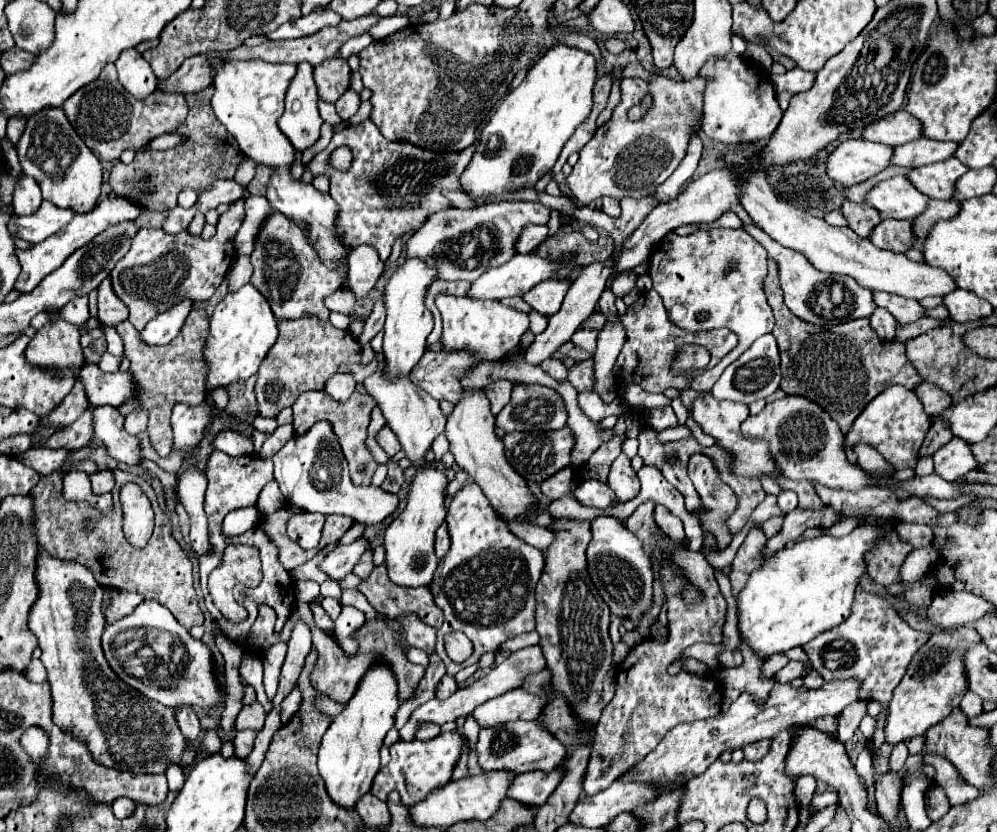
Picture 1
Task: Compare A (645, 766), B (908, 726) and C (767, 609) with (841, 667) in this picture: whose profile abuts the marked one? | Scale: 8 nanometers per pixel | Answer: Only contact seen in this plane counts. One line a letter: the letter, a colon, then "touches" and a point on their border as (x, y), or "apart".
A: touches (849, 678)
B: touches (907, 667)
C: touches (839, 623)

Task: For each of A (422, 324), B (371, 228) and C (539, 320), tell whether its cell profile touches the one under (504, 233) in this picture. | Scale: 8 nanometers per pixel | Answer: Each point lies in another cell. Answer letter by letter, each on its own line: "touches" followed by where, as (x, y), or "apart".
A: touches (425, 264)
B: touches (433, 213)
C: apart

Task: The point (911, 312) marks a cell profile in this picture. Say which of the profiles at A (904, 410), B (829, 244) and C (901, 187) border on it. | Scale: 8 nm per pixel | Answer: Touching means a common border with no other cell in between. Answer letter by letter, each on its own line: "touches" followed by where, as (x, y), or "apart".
A: apart
B: touches (896, 294)
C: apart

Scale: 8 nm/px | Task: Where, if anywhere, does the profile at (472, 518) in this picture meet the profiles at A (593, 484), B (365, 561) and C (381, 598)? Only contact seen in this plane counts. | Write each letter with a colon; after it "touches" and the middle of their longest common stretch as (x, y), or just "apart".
A: apart
B: apart
C: touches (437, 605)

